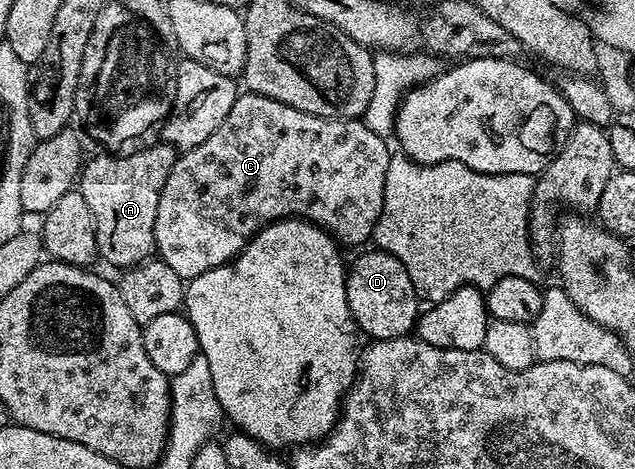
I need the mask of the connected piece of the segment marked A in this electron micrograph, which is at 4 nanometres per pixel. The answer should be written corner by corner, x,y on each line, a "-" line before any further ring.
163,140
157,142
157,146
133,154
100,152
104,154
89,157
80,171
78,188
86,196
90,212
94,212
96,253
112,266
138,266
156,254
154,220
158,216
158,200
162,188
166,188
166,176
178,157
176,147

